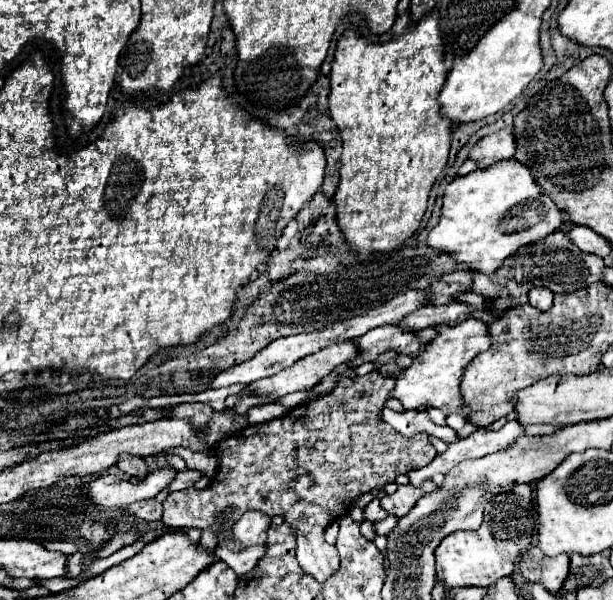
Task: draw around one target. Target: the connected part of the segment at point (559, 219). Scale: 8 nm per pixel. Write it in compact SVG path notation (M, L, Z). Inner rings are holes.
M501 159L487 169L477 169L453 179L443 195L437 227L431 229L427 245L453 255L471 271L493 273L519 247L535 243L563 225L563 213L545 195L531 169L517 159Z

